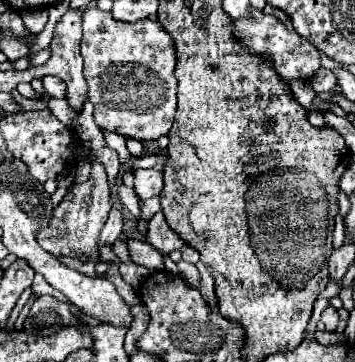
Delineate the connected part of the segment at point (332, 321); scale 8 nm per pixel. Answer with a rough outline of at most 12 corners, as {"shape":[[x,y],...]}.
{"shape":[[333,307],[321,313],[327,331],[337,331],[339,313]]}

